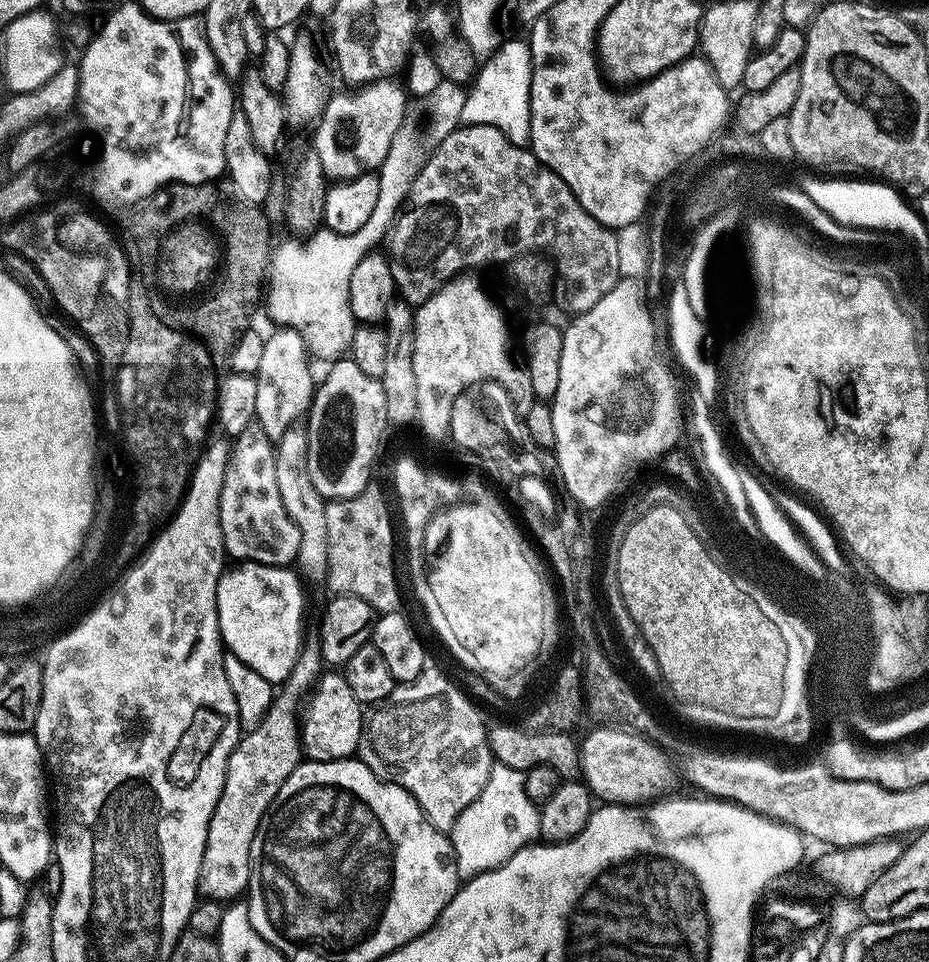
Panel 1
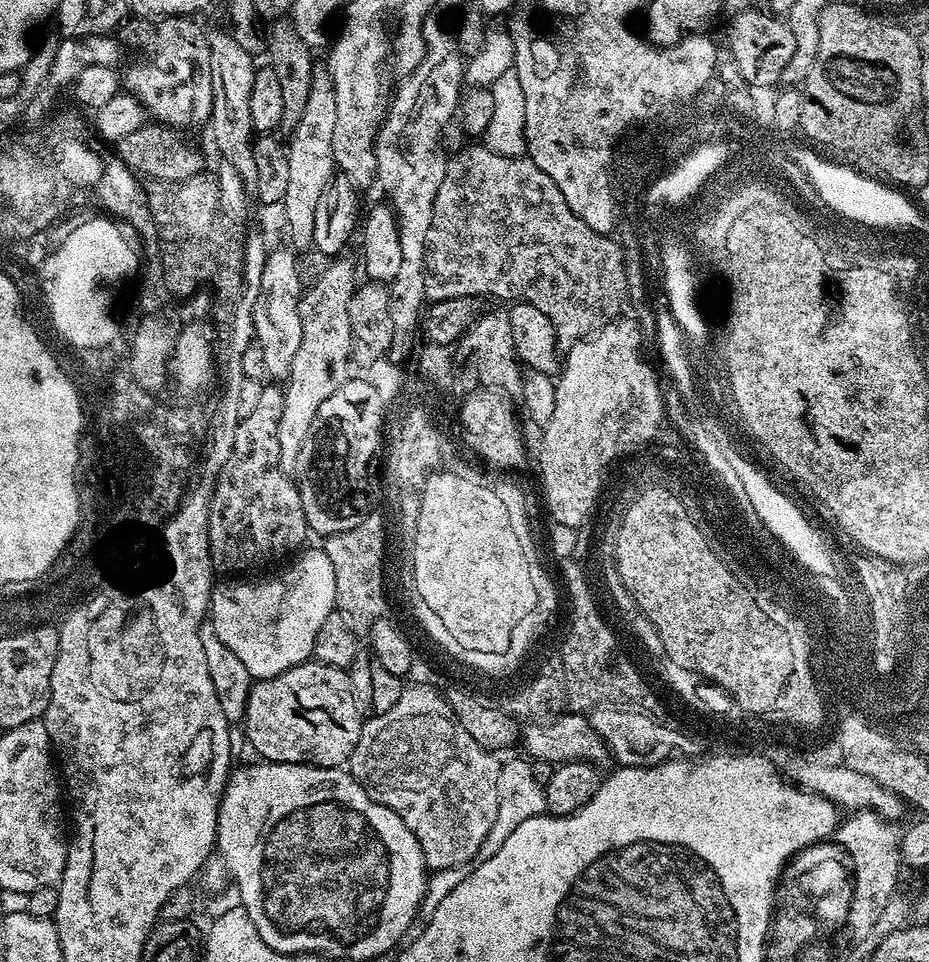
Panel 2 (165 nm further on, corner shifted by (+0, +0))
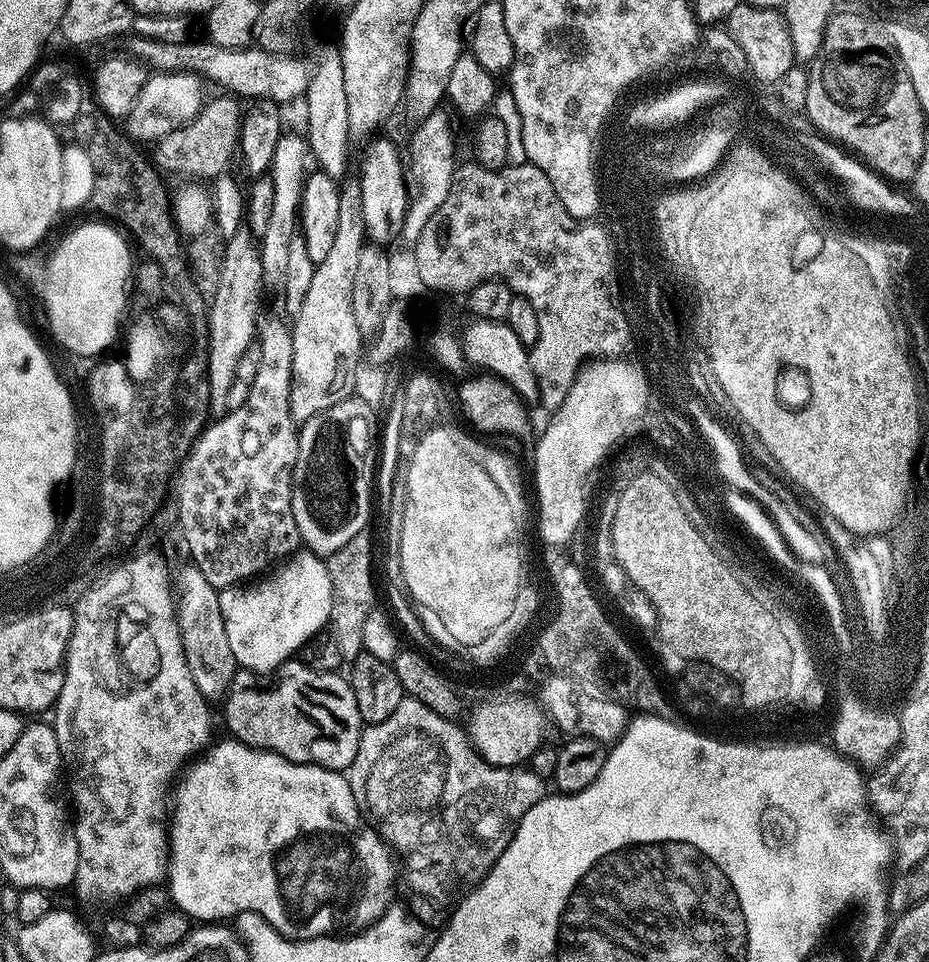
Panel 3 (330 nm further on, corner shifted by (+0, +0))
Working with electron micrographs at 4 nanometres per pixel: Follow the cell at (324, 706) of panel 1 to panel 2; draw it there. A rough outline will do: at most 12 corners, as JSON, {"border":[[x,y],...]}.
{"border":[[343,668],[252,685],[261,761],[347,765],[362,717]]}

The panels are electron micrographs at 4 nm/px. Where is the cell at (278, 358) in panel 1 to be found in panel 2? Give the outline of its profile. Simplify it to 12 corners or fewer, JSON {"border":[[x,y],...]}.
{"border":[[273,247],[252,305],[254,343],[273,381],[302,342],[300,264]]}

